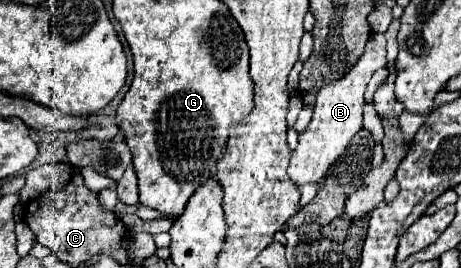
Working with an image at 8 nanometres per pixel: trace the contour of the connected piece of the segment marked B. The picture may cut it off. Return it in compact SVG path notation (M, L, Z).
M372 33L366 43L366 51L360 61L336 83L324 85L318 93L314 105L314 117L306 131L298 137L298 147L292 151L288 177L290 181L300 187L306 183L320 183L330 169L330 165L346 151L346 145L362 127L362 107L364 107L364 91L370 77L386 67L386 39L382 33Z

